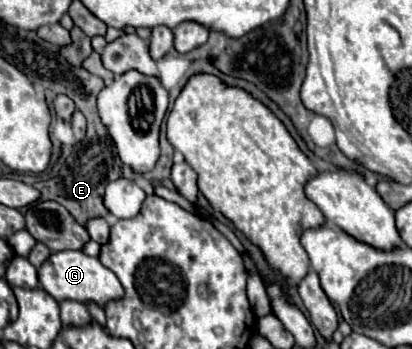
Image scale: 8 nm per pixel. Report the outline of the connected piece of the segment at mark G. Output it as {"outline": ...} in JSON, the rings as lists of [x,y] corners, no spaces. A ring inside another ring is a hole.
{"outline":[[[82,251],[52,253],[46,259],[46,263],[42,263],[42,267],[38,269],[38,281],[40,281],[40,287],[48,291],[56,301],[64,301],[64,299],[74,299],[80,303],[96,301],[98,305],[104,307],[110,299],[120,299],[124,293],[118,277],[108,267],[104,267],[98,261],[98,257],[90,257]]]}

